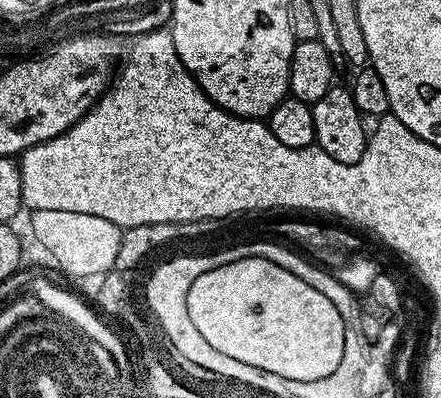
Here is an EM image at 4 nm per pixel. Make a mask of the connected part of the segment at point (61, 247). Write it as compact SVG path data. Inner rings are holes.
M33 211L30 229L46 248L46 253L66 273L74 277L101 278L115 268L123 230L100 215L84 215L80 211Z

